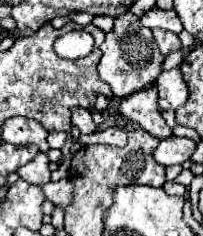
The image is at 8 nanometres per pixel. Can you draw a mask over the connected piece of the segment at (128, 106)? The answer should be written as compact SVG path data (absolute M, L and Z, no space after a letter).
M152 86L144 88L144 92L138 92L138 96L130 96L130 100L122 100L116 110L120 110L120 114L124 114L126 118L134 118L134 122L138 122L148 134L164 140L172 136L172 130L160 116L156 102L156 86Z

